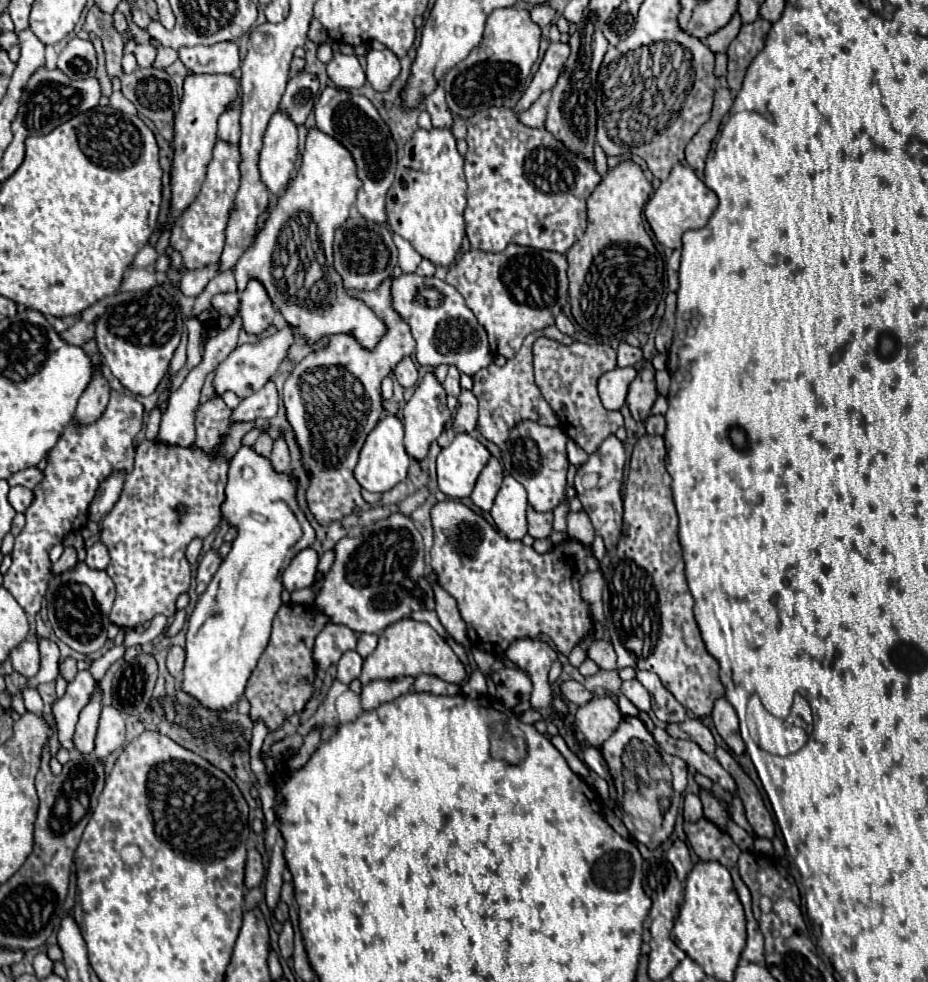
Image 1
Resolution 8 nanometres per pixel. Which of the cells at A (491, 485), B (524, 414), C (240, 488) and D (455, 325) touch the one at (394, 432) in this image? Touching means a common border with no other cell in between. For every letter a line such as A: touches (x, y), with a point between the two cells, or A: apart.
A: apart
B: apart
C: apart
D: apart

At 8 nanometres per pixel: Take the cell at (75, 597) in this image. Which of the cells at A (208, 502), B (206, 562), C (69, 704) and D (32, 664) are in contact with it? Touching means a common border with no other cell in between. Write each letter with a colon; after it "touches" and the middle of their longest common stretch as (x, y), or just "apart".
A: touches (115, 594)
B: apart
C: apart
D: apart

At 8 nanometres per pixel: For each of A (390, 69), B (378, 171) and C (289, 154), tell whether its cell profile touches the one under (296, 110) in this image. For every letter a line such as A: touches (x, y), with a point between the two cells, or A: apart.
A: apart
B: touches (316, 100)
C: touches (289, 116)

